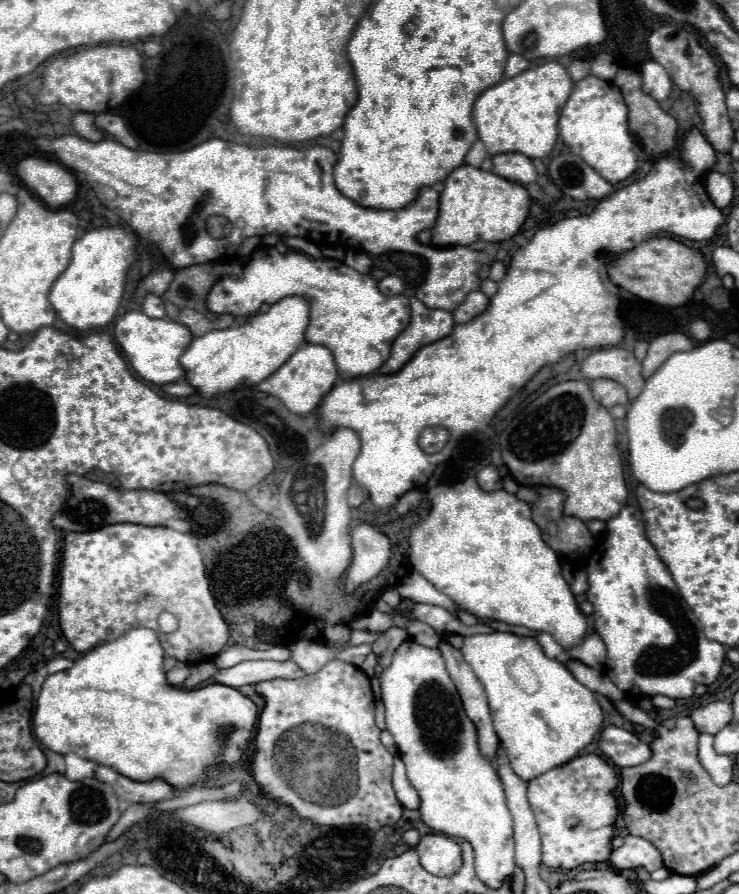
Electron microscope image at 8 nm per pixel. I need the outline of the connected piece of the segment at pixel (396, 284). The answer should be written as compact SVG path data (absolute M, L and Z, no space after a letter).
M396 275L384 277L382 281L378 281L378 287L380 287L380 291L384 291L384 295L398 295L404 291L404 283Z

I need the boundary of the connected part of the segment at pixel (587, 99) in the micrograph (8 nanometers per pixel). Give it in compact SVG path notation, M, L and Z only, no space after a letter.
M594 75L584 77L574 83L572 95L560 113L560 137L572 149L572 153L580 155L596 173L608 179L612 185L628 179L638 167L638 155L634 151L634 141L628 131L628 107L624 105L620 89L604 79Z

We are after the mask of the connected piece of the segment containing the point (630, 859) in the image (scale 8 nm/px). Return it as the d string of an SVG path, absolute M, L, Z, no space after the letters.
M628 835L628 837L624 837L624 845L620 849L612 851L610 863L618 871L642 867L648 873L652 873L662 867L662 855L660 855L660 849L652 843L648 843L646 839Z

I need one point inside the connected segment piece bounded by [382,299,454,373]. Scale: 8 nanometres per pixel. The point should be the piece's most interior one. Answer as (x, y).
(427, 325)

